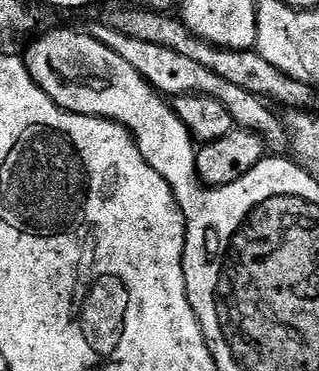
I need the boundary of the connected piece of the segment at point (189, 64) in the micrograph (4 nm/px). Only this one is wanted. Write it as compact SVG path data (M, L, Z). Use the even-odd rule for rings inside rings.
M102 23L90 26L89 32L93 39L105 43L105 47L109 47L114 53L121 55L121 59L125 59L125 63L129 63L129 67L133 67L133 71L137 71L137 75L146 79L152 90L164 98L174 99L190 93L200 93L202 97L217 99L223 104L225 111L229 111L229 115L233 115L238 128L253 131L263 138L270 148L271 145L275 148L272 150L282 150L279 149L282 145L284 148L285 142L288 140L287 130L283 127L280 114L275 114L276 110L264 98L244 91L242 87L228 83L226 79L220 79L218 75L213 75L213 71L201 67L201 63L177 55L177 51L169 51L169 47L157 47L157 43L141 43L141 39L129 39L129 35L121 35L121 31L113 31Z

